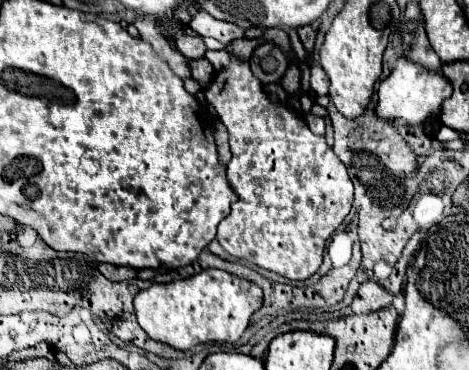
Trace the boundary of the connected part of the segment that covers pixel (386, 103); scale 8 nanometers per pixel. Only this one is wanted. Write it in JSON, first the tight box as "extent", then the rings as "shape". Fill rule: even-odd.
{"extent":[376,59,452,125],"shape":[[[398,59],[394,71],[380,83],[376,113],[380,119],[418,125],[424,119],[436,115],[450,95],[452,95],[452,83],[444,77],[442,71],[426,71],[426,67],[418,67],[418,63]]]}

